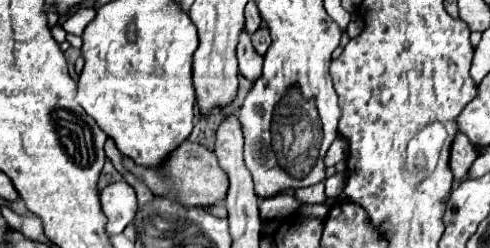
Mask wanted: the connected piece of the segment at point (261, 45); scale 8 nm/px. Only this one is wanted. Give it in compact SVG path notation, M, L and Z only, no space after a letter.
M264 26L258 28L252 34L252 44L254 44L254 50L258 54L264 54L268 50L268 46L270 46L270 32L268 32L268 28L264 28Z

